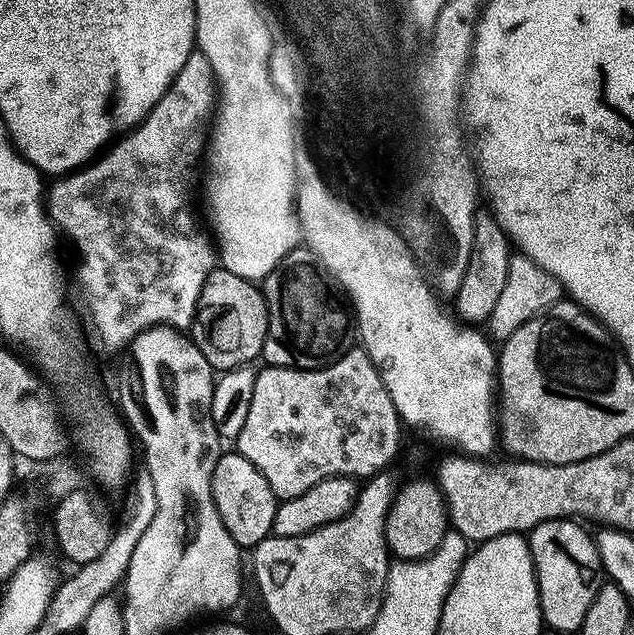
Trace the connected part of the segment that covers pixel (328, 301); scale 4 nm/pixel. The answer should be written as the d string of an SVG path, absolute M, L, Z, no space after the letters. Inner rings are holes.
M306 246L292 248L260 283L268 309L268 333L264 337L261 358L266 359L265 362L272 367L299 367L302 371L314 371L317 367L324 367L343 354L347 346L346 334L349 331L351 334L352 331L352 311L347 300L334 296L336 287L332 282L330 270L322 263L322 256L317 250L313 246Z

